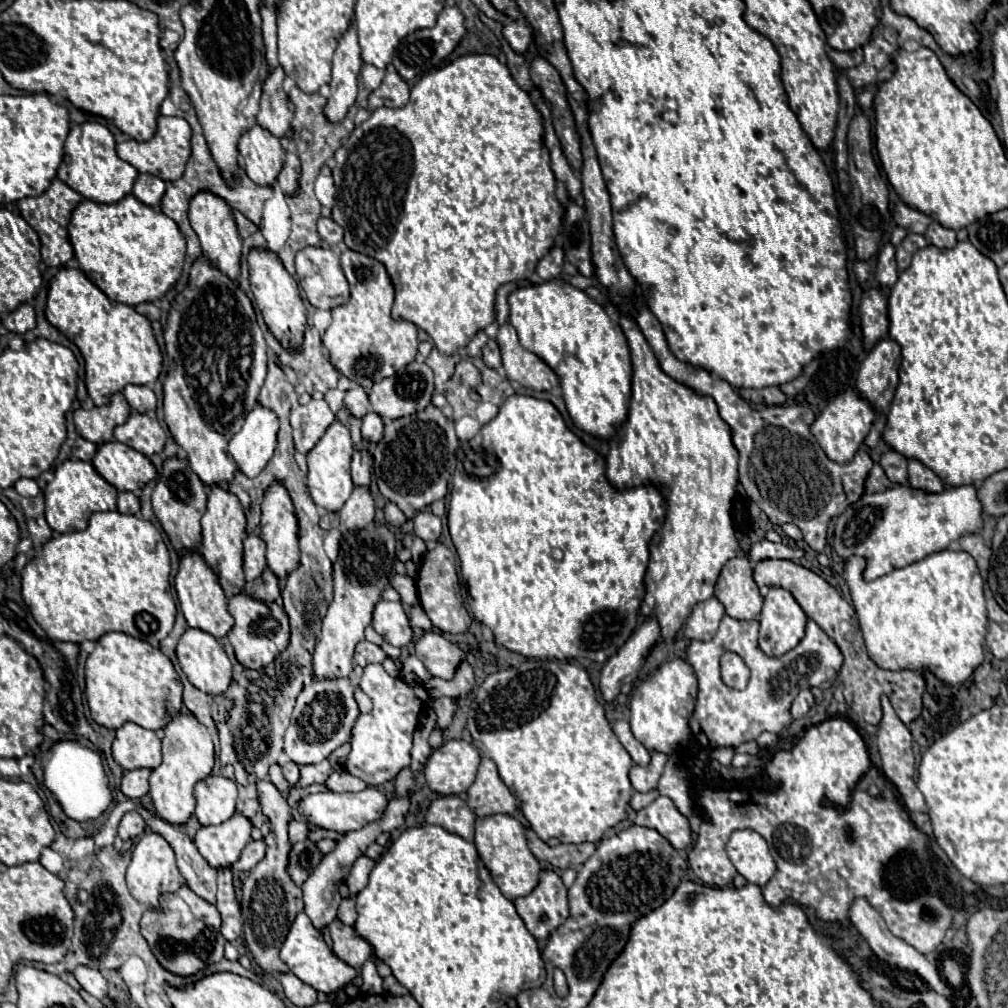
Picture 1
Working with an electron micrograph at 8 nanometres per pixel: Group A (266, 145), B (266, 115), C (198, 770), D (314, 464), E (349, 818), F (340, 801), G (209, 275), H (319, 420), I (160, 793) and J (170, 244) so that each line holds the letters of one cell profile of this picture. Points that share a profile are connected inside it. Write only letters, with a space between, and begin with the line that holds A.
A
B
C I
D
E F
G
H
J

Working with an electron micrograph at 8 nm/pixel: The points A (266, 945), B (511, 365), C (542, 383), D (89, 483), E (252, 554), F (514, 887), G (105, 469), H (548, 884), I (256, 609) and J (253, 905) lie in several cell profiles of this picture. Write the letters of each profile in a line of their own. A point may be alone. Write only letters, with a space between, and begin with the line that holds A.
A J
B C
D
E
F
G
H
I

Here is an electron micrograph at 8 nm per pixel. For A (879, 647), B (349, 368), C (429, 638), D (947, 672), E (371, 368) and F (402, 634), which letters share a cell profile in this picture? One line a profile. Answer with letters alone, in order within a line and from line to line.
A D
B E
C
F

